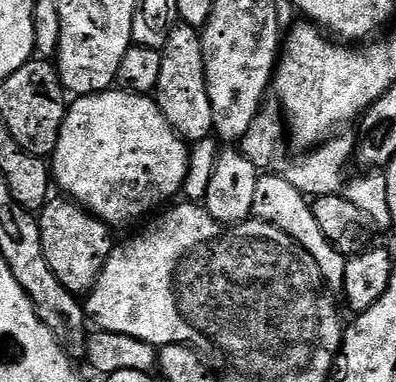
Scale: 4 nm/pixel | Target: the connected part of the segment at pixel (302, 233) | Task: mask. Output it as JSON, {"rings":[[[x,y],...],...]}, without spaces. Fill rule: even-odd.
{"rings":[[[270,173],[259,174],[256,181],[256,194],[252,201],[253,218],[262,223],[271,223],[276,229],[288,233],[288,237],[292,237],[292,241],[296,241],[304,250],[312,253],[312,261],[316,261],[316,265],[320,269],[322,279],[326,283],[326,290],[331,293],[341,292],[344,285],[347,256],[340,254],[336,245],[332,245],[332,241],[328,241],[328,237],[324,237],[314,216],[311,200],[302,195],[300,189],[296,189],[296,185],[292,185],[292,181],[286,179],[285,174],[266,174]]]}

